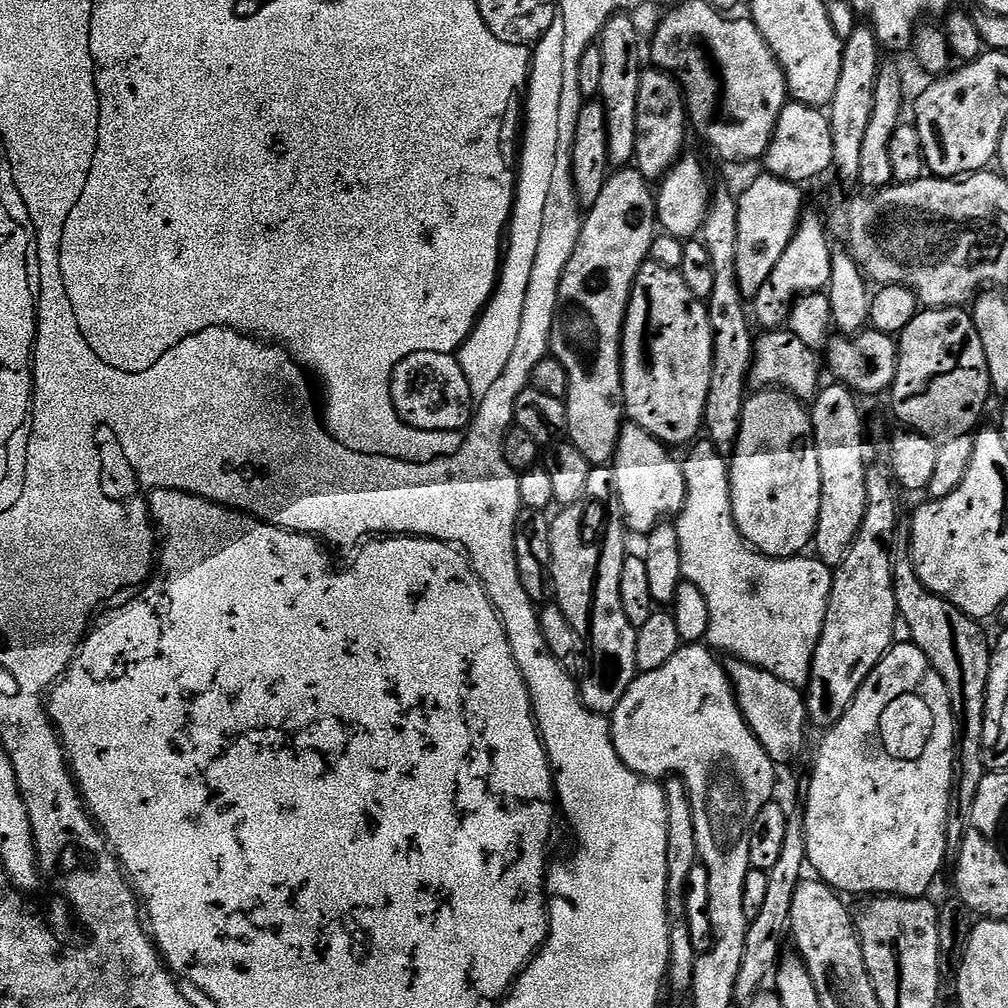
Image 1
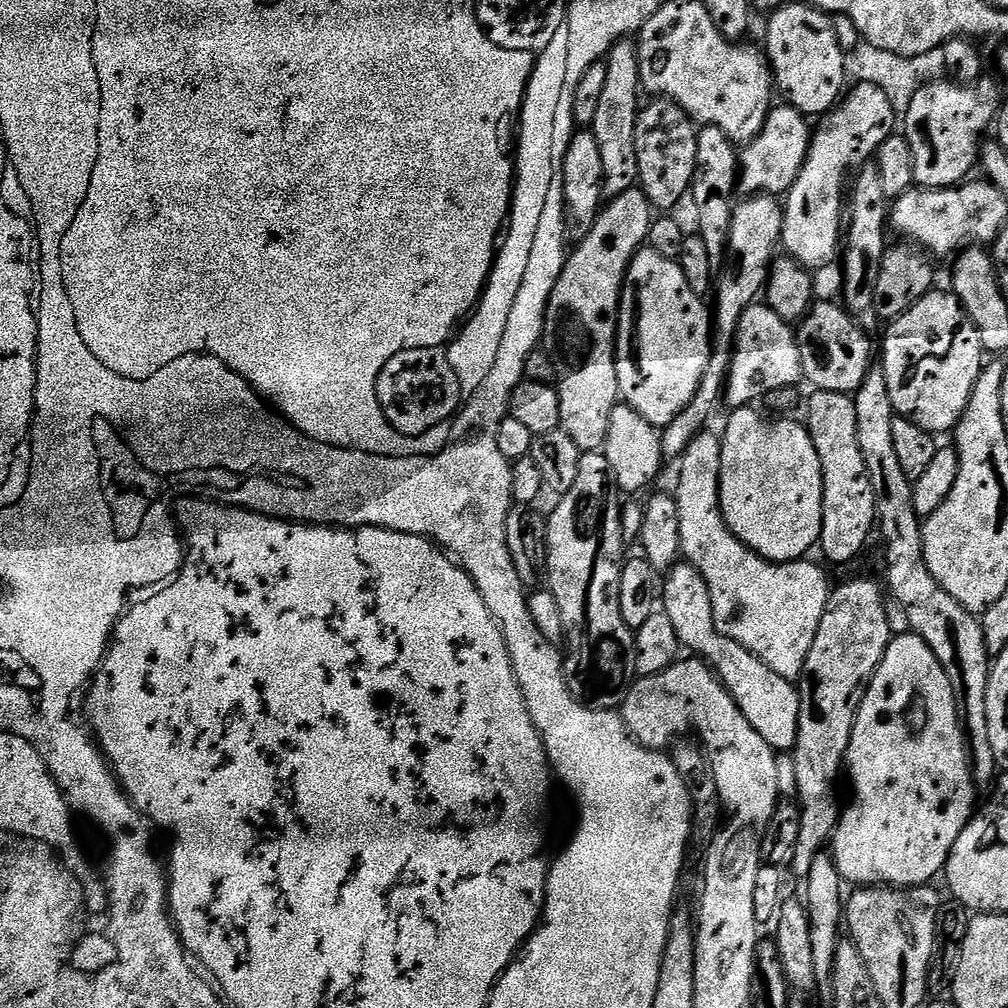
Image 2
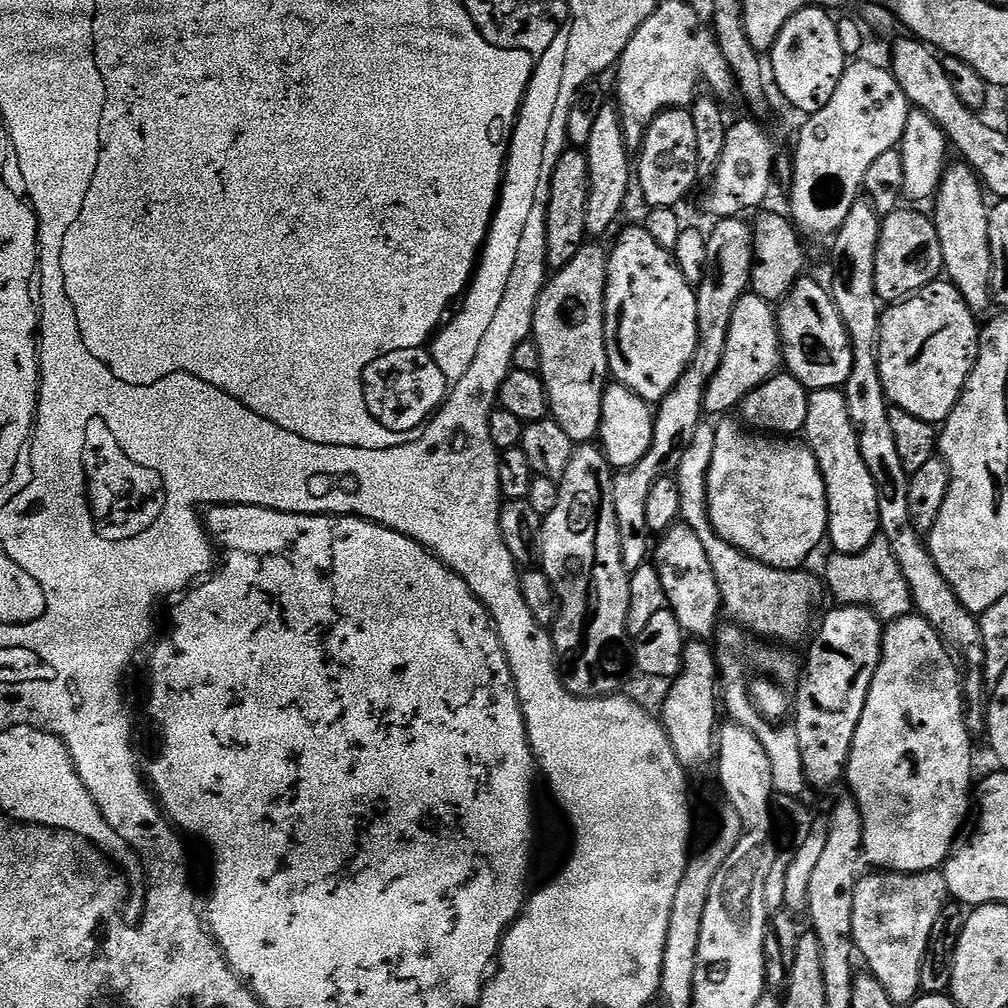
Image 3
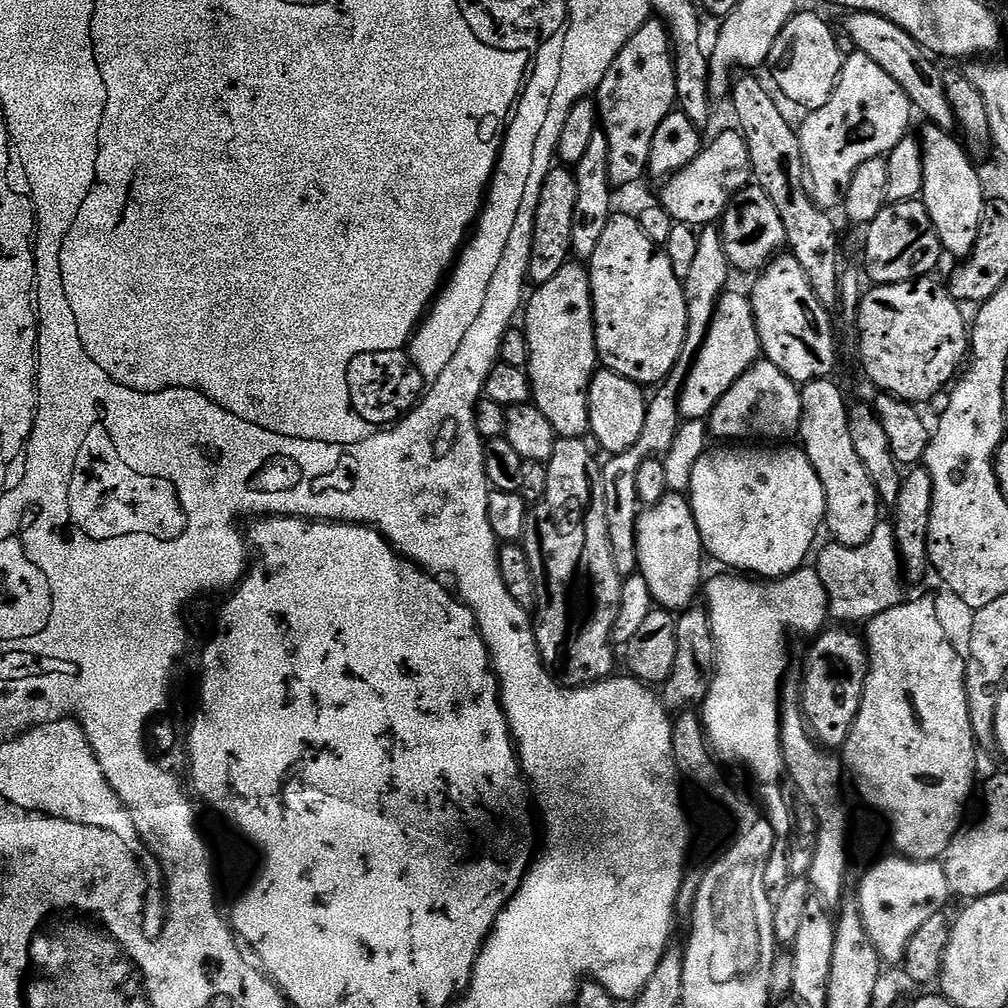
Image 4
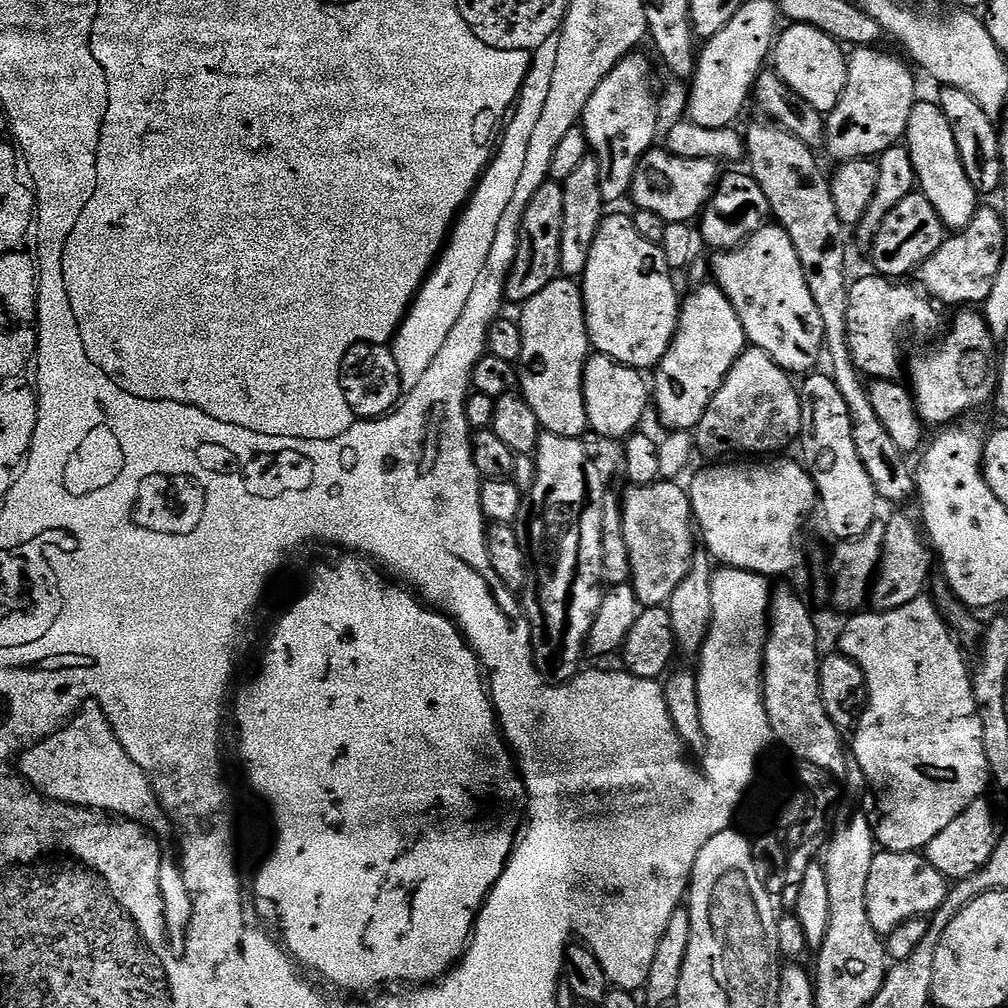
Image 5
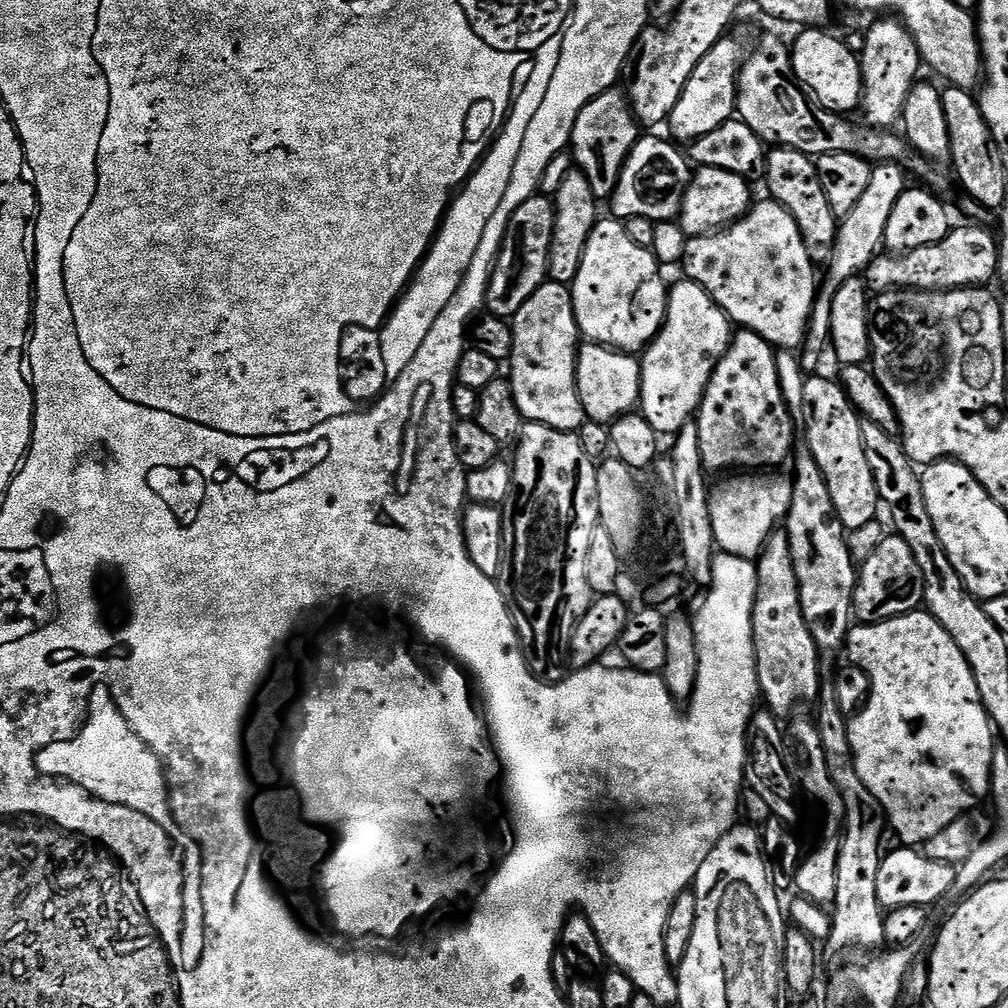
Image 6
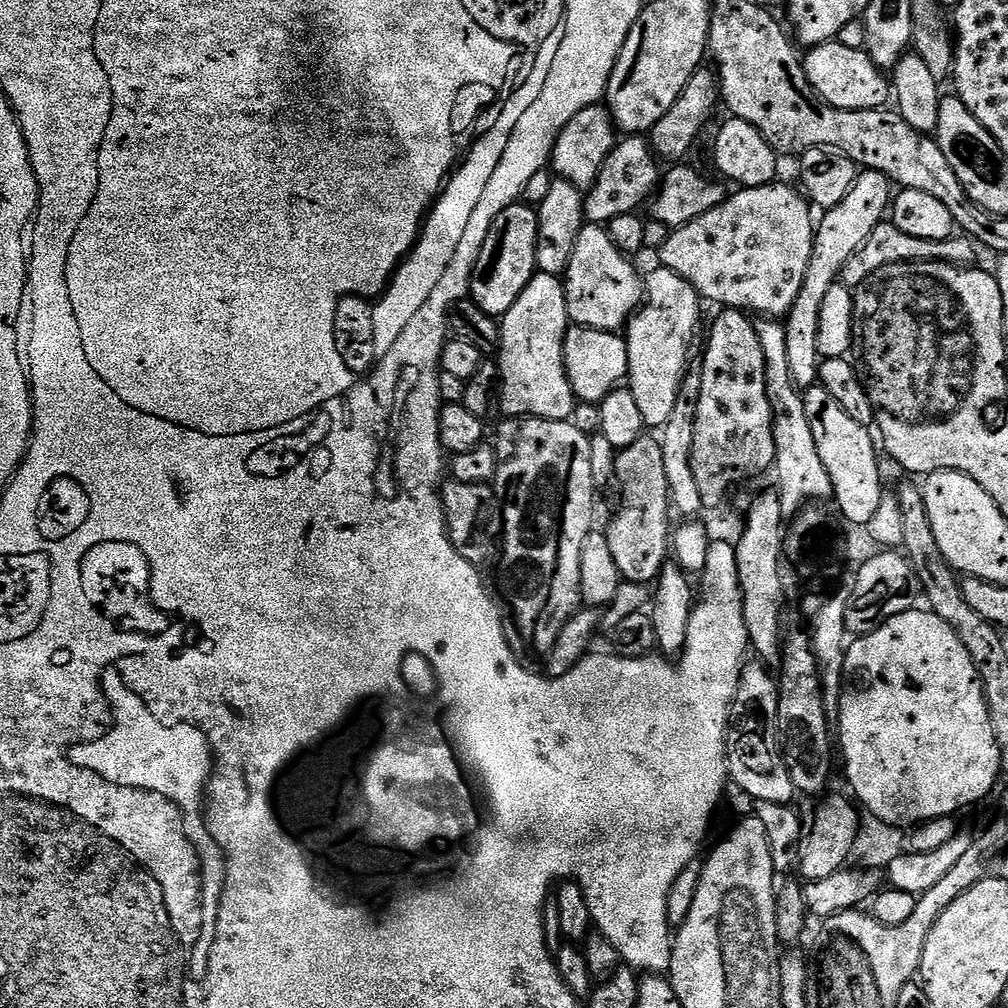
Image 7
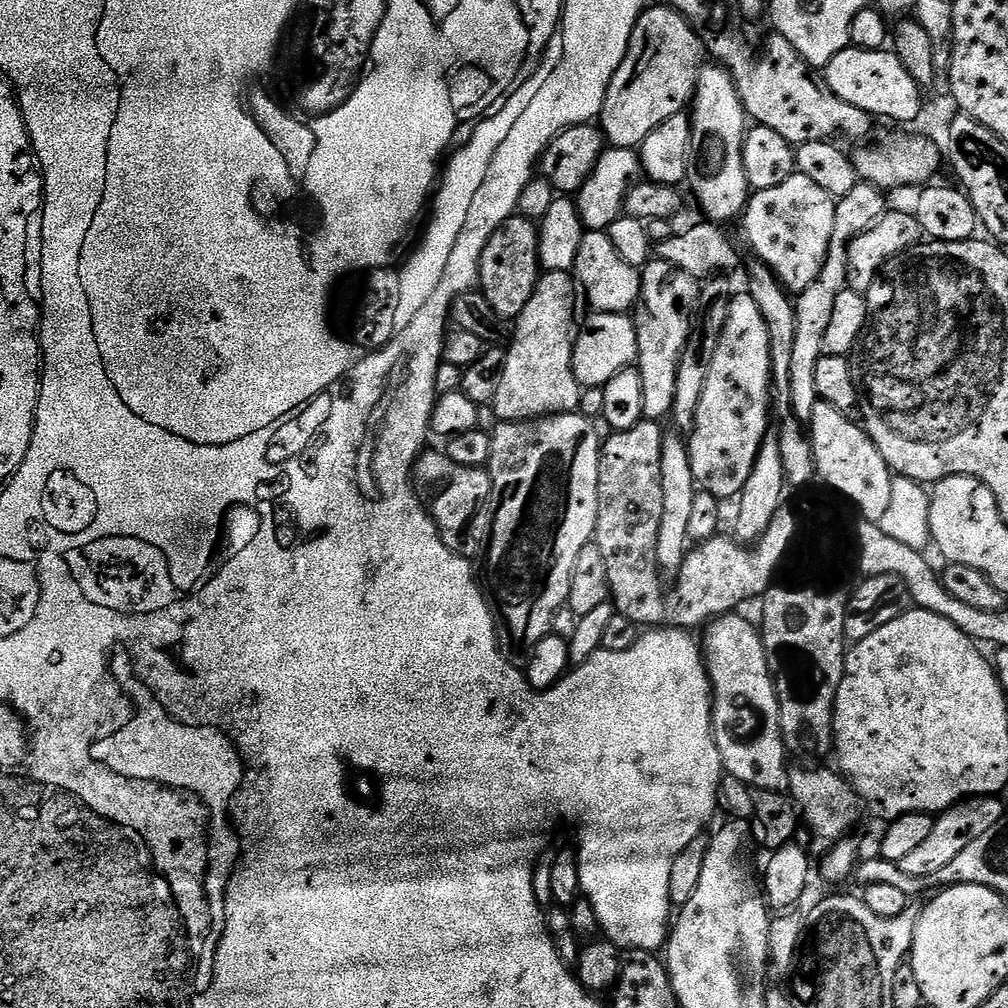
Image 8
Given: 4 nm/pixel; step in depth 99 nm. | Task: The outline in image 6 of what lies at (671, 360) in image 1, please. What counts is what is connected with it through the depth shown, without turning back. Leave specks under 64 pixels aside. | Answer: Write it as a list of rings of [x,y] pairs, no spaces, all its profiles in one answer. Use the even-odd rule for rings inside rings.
[[[597,219],[594,230],[590,230],[590,238],[582,254],[582,266],[578,266],[578,274],[571,282],[574,314],[580,335],[585,341],[611,348],[621,354],[640,354],[660,333],[664,316],[668,313],[670,288],[667,283],[664,285],[664,280],[660,277],[662,265],[651,248],[638,246],[630,238],[630,234],[626,234],[623,220],[607,219]]]

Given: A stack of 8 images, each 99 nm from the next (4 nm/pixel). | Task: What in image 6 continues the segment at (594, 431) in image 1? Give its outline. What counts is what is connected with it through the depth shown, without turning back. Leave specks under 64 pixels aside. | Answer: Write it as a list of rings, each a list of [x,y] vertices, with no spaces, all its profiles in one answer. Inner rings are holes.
[[[546,282],[522,302],[522,310],[518,310],[511,317],[512,330],[512,393],[514,402],[518,402],[518,410],[525,421],[550,426],[554,430],[579,433],[580,427],[586,424],[584,407],[576,389],[576,373],[578,371],[578,349],[582,344],[580,327],[574,314],[572,305],[572,289],[566,284],[553,284]]]

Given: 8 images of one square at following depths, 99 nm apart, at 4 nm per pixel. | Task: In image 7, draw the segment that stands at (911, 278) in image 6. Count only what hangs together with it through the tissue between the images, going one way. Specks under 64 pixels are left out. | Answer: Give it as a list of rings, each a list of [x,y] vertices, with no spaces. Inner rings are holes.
[[[885,222],[878,225],[874,234],[870,234],[864,247],[848,259],[846,266],[840,270],[839,283],[845,284],[850,290],[856,290],[856,287],[871,272],[878,271],[880,267],[881,271],[885,267],[886,261],[888,264],[905,262],[913,264],[919,260],[941,260],[947,264],[972,266],[977,263],[976,250],[978,251],[977,245],[964,234],[956,234],[946,240],[923,240],[922,238],[910,238],[910,234],[902,234],[891,222]]]

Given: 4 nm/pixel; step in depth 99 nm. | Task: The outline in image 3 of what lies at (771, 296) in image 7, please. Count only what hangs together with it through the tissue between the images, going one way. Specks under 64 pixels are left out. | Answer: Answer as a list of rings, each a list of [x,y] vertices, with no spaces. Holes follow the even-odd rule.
[[[802,278],[788,291],[788,295],[779,301],[775,309],[776,329],[780,332],[782,345],[782,364],[791,372],[798,382],[802,382],[809,390],[817,388],[843,389],[844,384],[850,378],[850,366],[852,365],[852,343],[846,334],[846,326],[842,326],[842,318],[832,301],[832,293],[824,288],[816,280]]]

